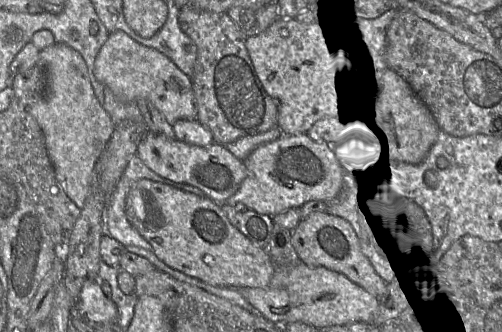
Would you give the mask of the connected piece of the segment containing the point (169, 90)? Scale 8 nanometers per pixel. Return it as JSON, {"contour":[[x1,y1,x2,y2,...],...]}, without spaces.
{"contour":[[116,31,109,35,108,40,96,57,94,74,96,79,105,87,108,87,114,96,122,102,136,102,140,98,151,101,171,126,178,120,195,120,197,118,191,78,182,72,167,56,156,49,136,42,123,31]]}

